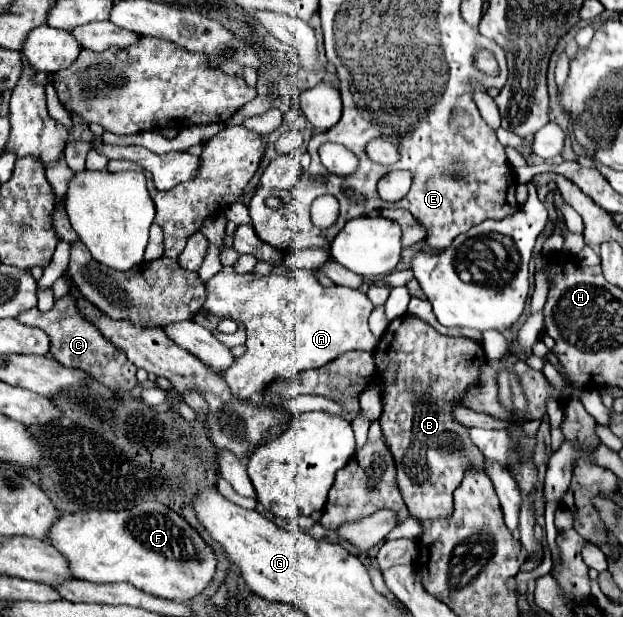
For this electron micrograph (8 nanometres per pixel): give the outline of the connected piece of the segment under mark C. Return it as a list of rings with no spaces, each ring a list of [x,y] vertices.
[[[64,296],[62,300],[58,300],[54,304],[54,308],[46,314],[42,314],[38,308],[32,308],[32,310],[26,310],[24,314],[16,316],[16,320],[20,320],[22,324],[36,326],[36,328],[44,330],[50,336],[50,342],[52,342],[52,356],[60,364],[64,364],[68,368],[86,370],[100,384],[104,384],[112,390],[130,392],[138,384],[136,366],[132,366],[132,362],[128,362],[126,354],[122,350],[118,350],[112,342],[108,342],[94,324],[90,324],[88,320],[84,320],[78,314],[76,306],[74,306],[74,300],[70,296]]]

